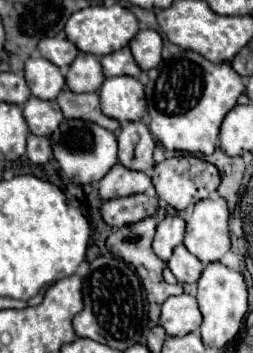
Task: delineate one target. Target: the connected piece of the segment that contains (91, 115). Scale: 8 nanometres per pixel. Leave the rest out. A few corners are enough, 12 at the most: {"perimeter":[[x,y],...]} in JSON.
{"perimeter":[[62,90],[56,98],[64,118],[82,118],[110,132],[120,128],[100,112],[98,92]]}

